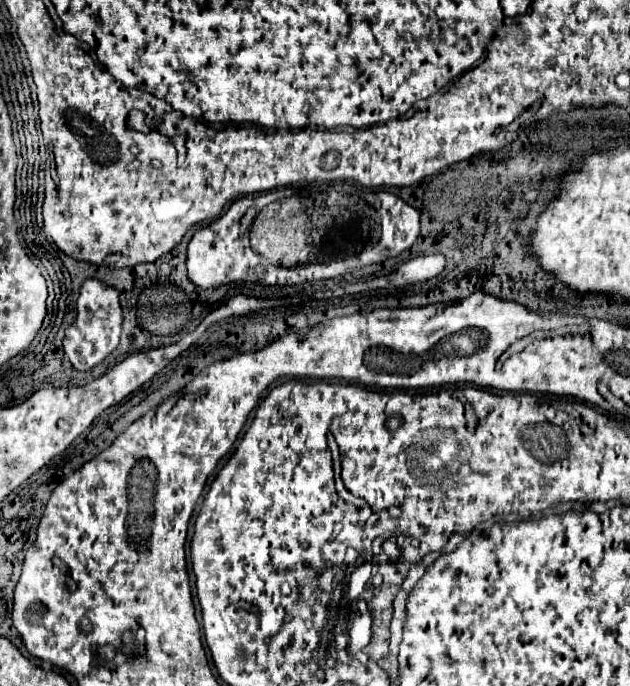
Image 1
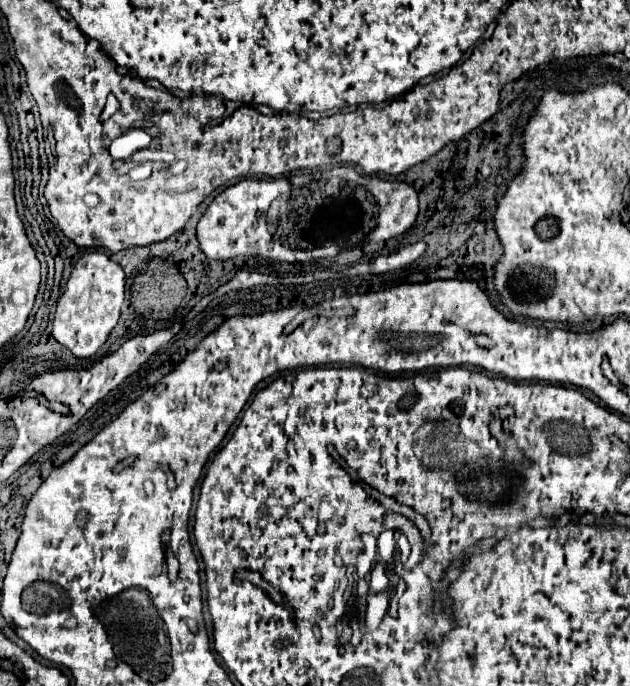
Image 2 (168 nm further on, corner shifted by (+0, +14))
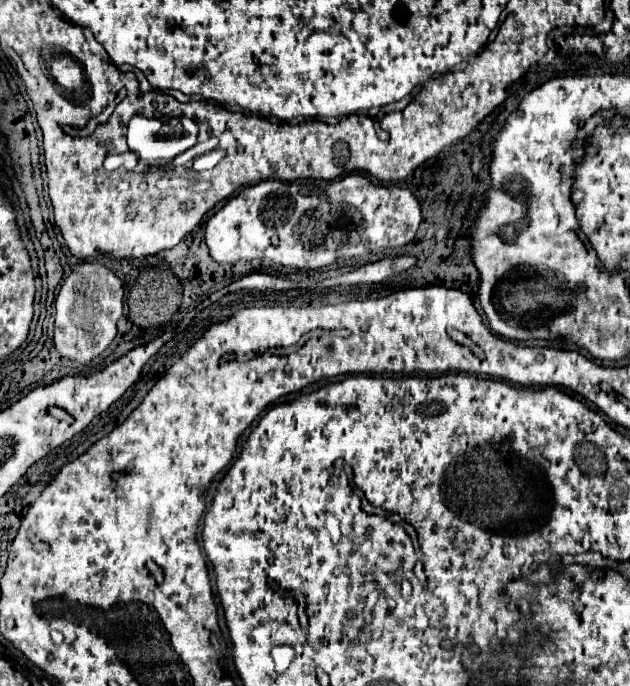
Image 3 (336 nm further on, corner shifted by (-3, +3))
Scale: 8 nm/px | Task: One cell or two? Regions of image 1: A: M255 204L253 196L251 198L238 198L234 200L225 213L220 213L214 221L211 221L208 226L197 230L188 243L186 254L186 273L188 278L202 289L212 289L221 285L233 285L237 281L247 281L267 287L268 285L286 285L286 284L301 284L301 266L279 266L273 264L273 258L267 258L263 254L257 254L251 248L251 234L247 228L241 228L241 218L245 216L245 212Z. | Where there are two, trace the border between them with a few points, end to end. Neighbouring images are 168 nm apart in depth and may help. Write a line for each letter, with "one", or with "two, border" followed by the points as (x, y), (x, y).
A: one

